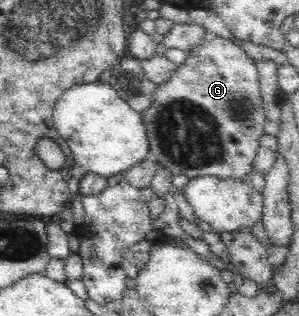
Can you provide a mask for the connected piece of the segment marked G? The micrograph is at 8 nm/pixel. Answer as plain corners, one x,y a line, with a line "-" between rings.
206,32
201,41
184,51
184,62
174,67
173,73
161,83
158,83
151,94
151,103
149,107
141,112
141,119
149,140
149,155
159,166
163,166
168,172
175,174
184,174
186,178
197,176
216,176
222,180
242,180
248,182
248,176
253,172
252,162
256,158
258,148
260,148
260,138
266,134
266,111
261,106
259,98
259,76
258,67
254,64
255,60
240,47
233,39
221,38
216,34

